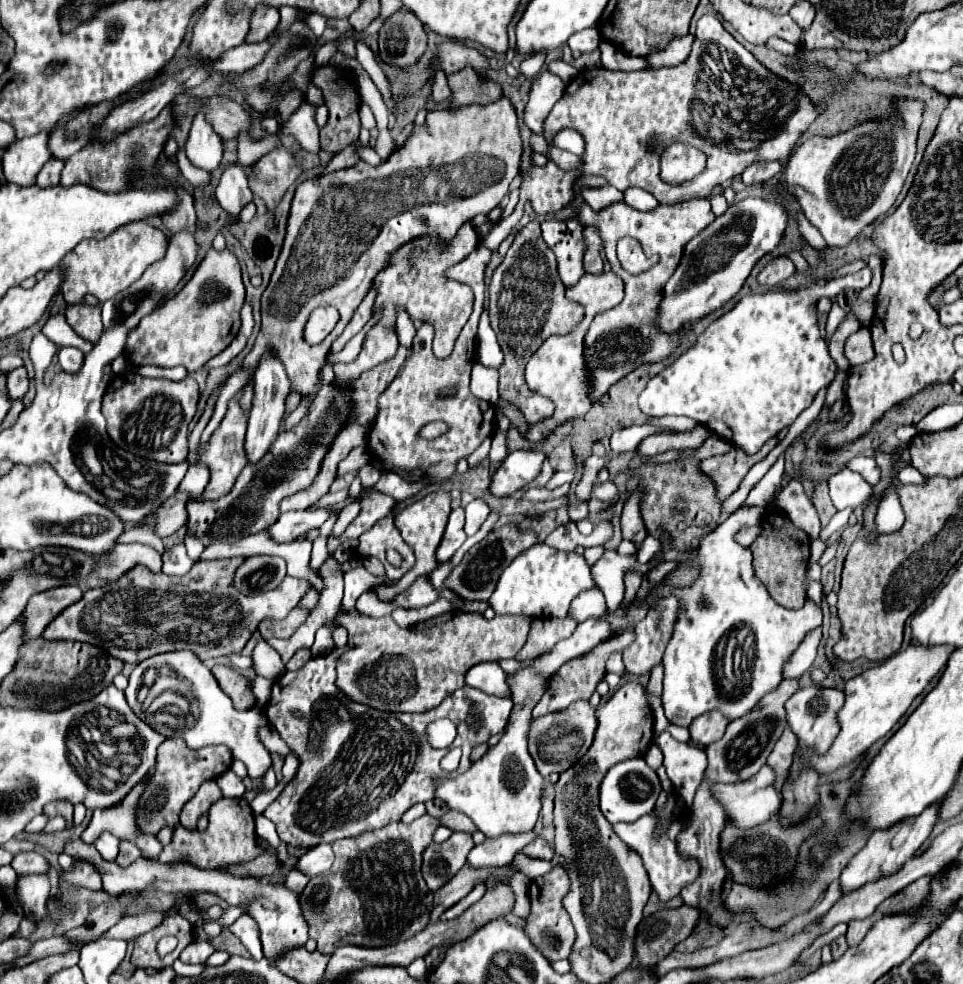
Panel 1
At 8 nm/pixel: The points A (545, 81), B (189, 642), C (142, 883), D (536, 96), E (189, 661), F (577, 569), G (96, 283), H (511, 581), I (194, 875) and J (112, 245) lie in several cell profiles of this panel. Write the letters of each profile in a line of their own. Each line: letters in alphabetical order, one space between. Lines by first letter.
A D
B
C I
E
F H
G J

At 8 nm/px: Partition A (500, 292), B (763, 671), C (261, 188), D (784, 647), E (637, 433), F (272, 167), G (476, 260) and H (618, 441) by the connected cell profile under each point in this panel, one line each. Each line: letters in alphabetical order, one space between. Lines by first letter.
A
B D
C F
E H
G

